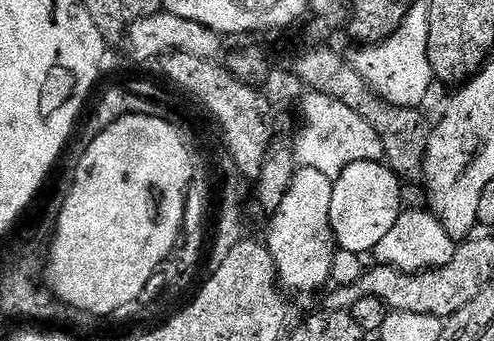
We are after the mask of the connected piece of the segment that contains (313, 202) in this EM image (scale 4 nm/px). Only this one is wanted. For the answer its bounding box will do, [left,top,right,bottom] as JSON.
[264,167,336,293]

